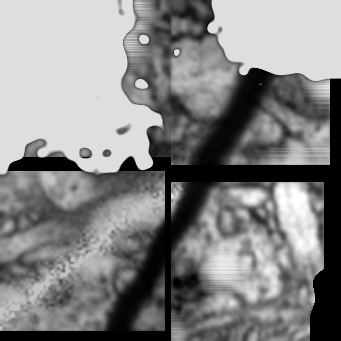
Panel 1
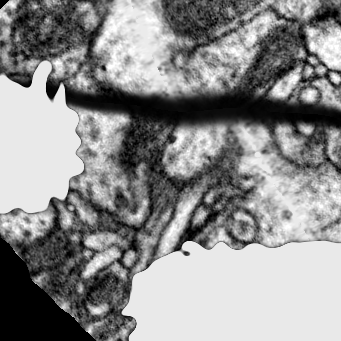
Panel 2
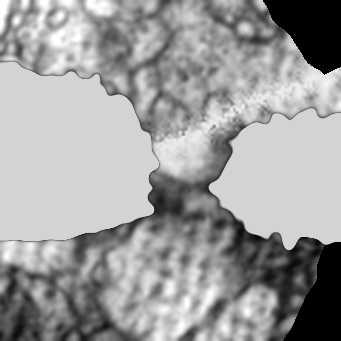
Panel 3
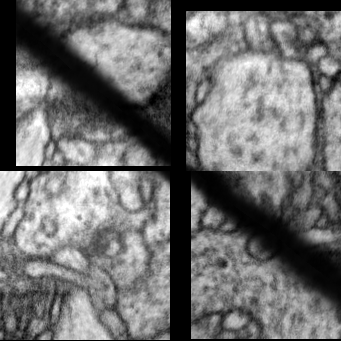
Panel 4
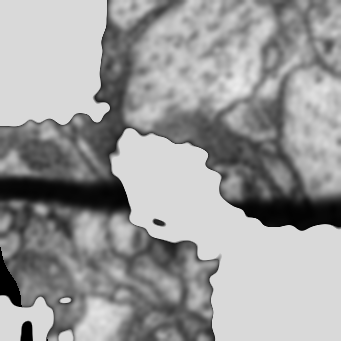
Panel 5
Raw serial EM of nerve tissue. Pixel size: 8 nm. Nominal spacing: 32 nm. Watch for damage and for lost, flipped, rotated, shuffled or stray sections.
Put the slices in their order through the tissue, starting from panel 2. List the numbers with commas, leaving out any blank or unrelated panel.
2, 4, 3, 1, 5

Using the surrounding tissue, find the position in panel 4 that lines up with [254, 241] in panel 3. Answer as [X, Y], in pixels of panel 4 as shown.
[300, 212]

